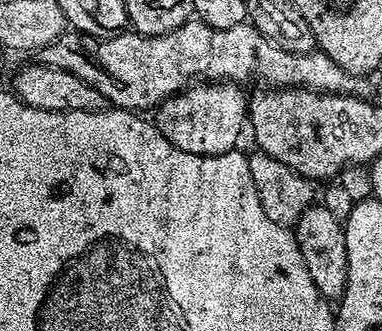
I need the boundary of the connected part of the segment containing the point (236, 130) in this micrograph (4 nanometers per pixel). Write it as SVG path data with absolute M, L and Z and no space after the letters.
M200 81L165 99L154 111L154 122L178 149L195 155L221 155L237 150L240 134L248 123L249 96L245 88L231 81Z

